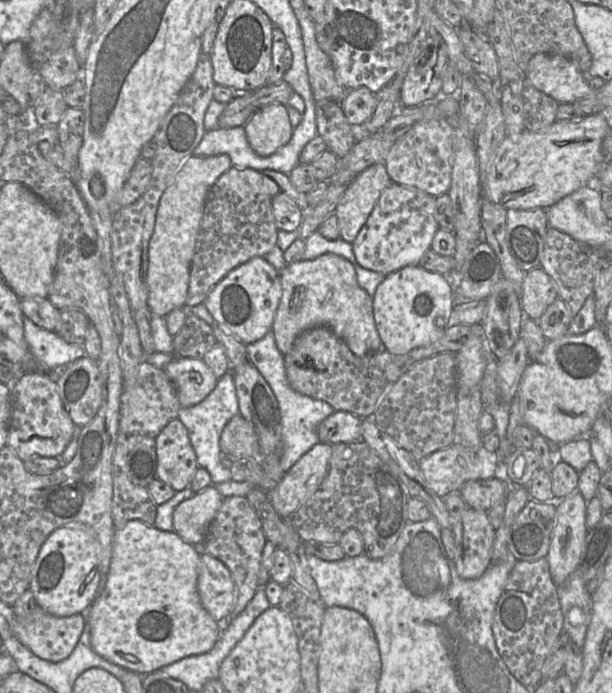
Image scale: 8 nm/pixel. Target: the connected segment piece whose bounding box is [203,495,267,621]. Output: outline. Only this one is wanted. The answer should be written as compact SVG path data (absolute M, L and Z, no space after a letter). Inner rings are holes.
M234 495L224 498L203 542L206 552L227 566L235 583L235 605L229 621L246 608L258 589L262 552L267 542L262 523L246 497Z

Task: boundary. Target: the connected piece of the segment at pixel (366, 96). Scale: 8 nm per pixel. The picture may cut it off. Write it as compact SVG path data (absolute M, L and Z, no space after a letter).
M366 87L348 90L341 107L348 122L355 128L367 122L375 109L375 94Z

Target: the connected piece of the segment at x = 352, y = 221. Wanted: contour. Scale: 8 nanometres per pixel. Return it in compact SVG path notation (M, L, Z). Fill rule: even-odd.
M384 163L374 164L355 177L334 212L338 218L341 239L348 243L355 240L382 191L391 183Z

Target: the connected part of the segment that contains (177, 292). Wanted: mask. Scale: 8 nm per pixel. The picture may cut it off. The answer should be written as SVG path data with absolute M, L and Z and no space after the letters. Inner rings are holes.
M226 154L191 155L178 168L173 181L159 201L155 227L148 247L148 307L152 314L165 317L174 309L186 306L190 268L194 256L205 200L211 186L232 163Z

